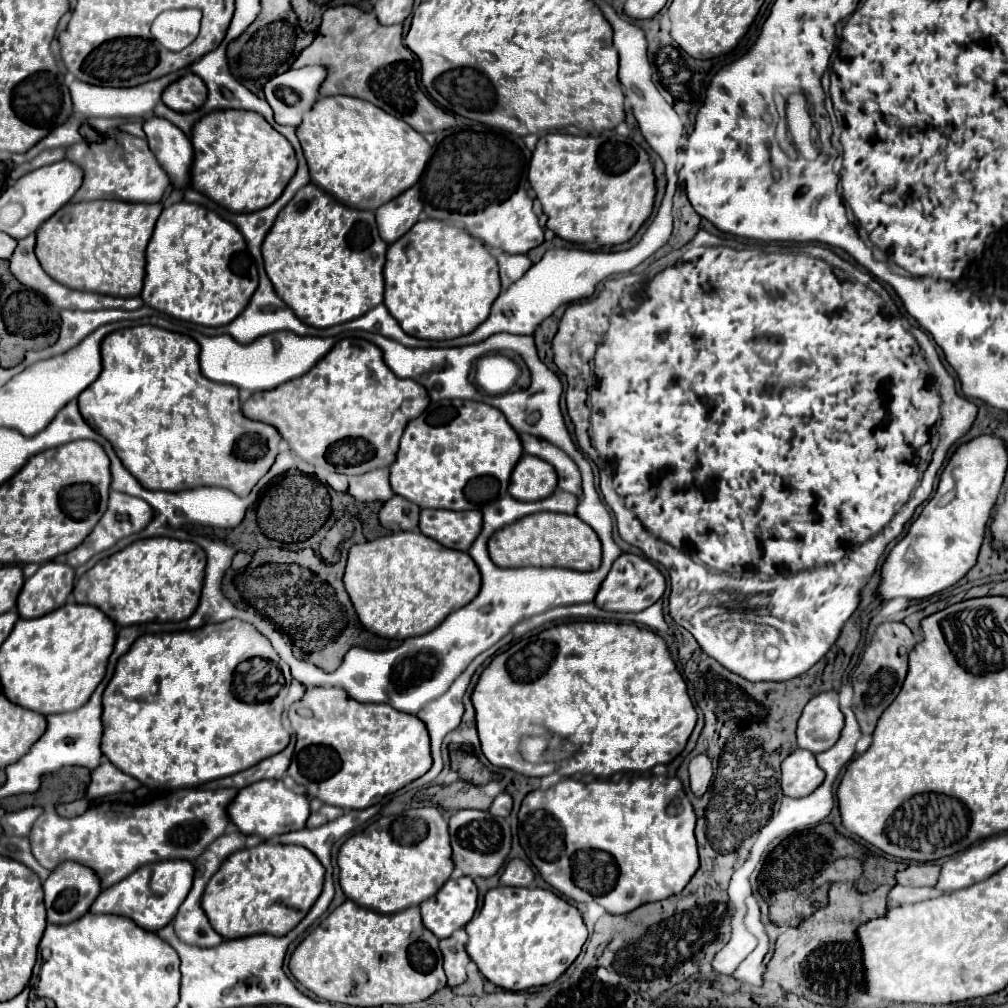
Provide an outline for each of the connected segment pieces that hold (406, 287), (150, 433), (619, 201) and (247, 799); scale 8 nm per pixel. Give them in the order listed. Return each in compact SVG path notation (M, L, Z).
M442 220L418 222L396 244L388 246L384 266L384 306L400 322L400 328L416 338L426 340L450 340L464 336L478 328L490 314L490 306L500 294L500 278L496 258L478 240L460 228L448 226Z
M134 326L134 328L122 328L116 330L112 334L108 334L102 344L100 344L100 352L102 352L102 372L100 376L78 396L78 406L80 406L80 414L82 418L96 430L100 432L114 448L116 456L122 460L124 468L148 490L164 490L164 492L180 492L188 488L196 488L196 486L220 486L220 488L228 488L232 490L236 496L248 496L248 492L256 486L256 482L270 470L270 466L276 460L278 454L278 442L280 442L280 434L274 426L264 424L264 422L256 422L250 420L242 414L240 410L240 400L238 400L238 388L236 386L228 386L228 384L216 384L212 380L208 380L202 372L200 372L200 364L196 360L196 356L200 354L200 348L196 344L196 340L192 340L190 336L178 334L178 332L168 332L164 328L156 328L156 326Z
M546 134L538 140L528 180L548 216L546 228L568 242L614 246L628 242L654 208L654 174L648 154L630 138Z
M260 780L238 790L236 798L228 804L226 812L230 822L234 822L242 834L246 836L256 834L262 840L270 840L274 836L280 836L292 830L302 830L310 816L308 798L304 794L296 794L288 790L282 784L282 780Z

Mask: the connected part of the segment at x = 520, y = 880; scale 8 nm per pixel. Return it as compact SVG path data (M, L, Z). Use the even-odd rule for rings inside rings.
M514 858L506 864L504 874L500 878L500 884L504 884L504 886L532 886L534 884L534 872L524 860Z

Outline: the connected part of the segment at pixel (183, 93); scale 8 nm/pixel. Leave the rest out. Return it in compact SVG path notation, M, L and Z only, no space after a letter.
M186 74L164 90L162 100L168 108L176 112L194 112L204 104L206 92L208 90L204 88L204 82L200 80L200 76Z

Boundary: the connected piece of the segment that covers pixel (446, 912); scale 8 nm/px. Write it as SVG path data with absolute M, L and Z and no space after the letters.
M468 876L448 880L436 896L424 900L420 908L424 926L434 936L448 938L472 920L476 912L476 884Z

